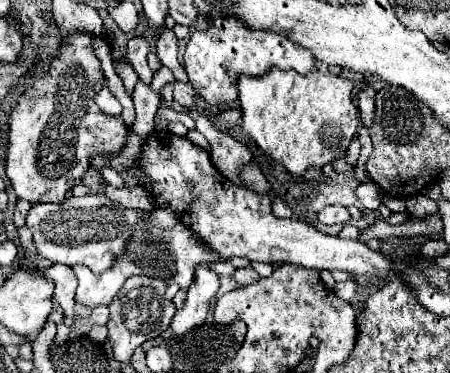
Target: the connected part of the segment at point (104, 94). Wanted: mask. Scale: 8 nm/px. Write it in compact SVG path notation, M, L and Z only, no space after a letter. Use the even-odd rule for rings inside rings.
M103 87L99 93L97 93L97 97L95 97L95 103L103 109L103 113L107 113L107 115L113 115L113 117L121 117L121 111L123 111L123 107L121 107L121 103L111 95L111 91L107 89L107 87Z

